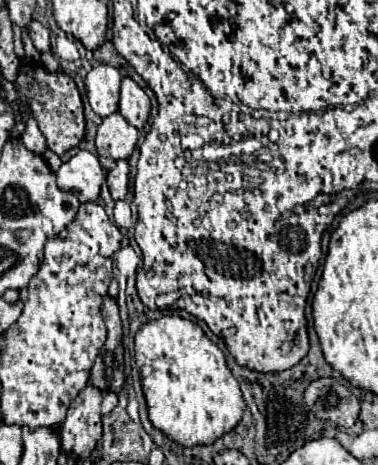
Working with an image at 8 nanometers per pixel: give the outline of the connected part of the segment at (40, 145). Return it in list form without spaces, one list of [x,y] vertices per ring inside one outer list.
[[[32,115],[28,119],[28,131],[22,135],[22,143],[24,143],[24,147],[28,147],[28,151],[32,151],[36,155],[42,155],[46,151],[46,139],[40,133],[38,123],[34,121]]]

